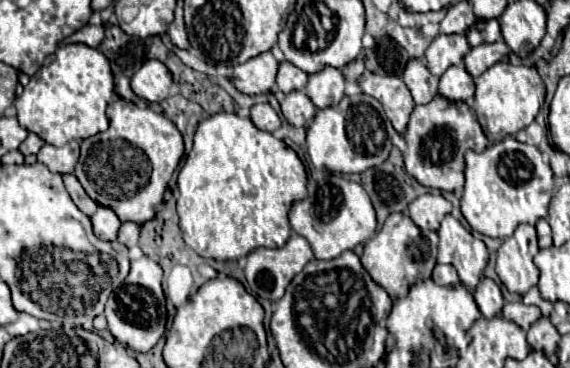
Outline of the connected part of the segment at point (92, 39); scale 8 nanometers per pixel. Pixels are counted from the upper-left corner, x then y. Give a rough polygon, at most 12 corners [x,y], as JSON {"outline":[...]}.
{"outline":[[93,24],[77,30],[69,40],[67,44],[87,44],[97,48],[105,36],[103,26]]}

